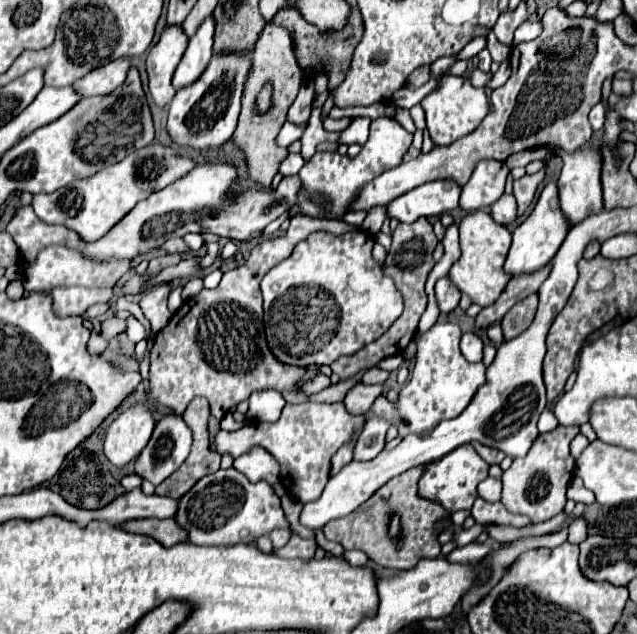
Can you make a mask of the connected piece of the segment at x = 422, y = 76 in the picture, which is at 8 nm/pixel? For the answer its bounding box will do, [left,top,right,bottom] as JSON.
[405,65,430,88]

